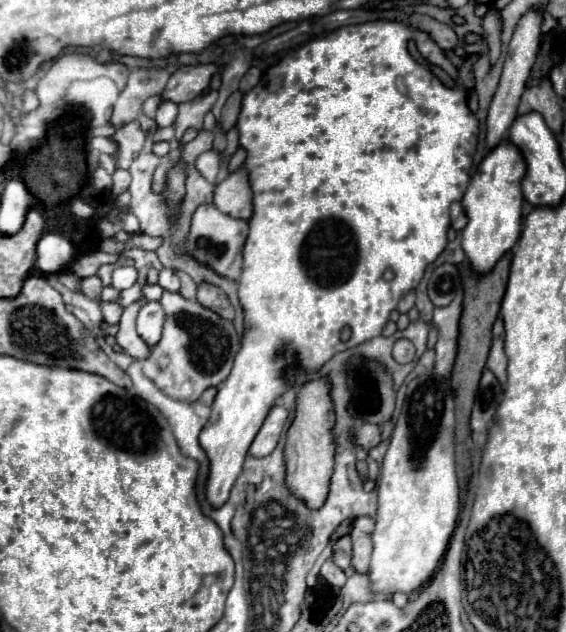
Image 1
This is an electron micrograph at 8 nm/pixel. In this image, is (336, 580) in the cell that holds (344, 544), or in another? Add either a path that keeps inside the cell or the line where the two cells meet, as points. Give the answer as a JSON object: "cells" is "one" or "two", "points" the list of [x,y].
{"cells":"two","points":[[331,558],[332,562],[334,562],[336,566],[339,566],[340,568],[342,568],[342,570],[348,572]]}

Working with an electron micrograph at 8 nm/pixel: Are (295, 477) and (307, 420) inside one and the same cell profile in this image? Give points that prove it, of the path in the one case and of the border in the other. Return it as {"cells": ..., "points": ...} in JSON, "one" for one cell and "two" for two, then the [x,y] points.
{"cells":"one","points":[[298,476]]}

